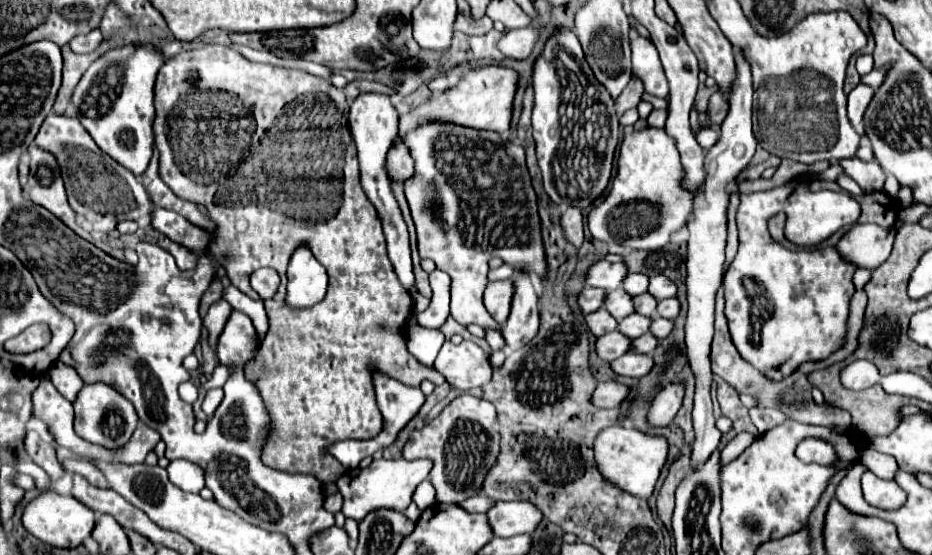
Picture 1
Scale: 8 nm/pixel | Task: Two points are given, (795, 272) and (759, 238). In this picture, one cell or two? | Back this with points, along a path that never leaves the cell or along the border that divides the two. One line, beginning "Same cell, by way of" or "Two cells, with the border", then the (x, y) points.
Same cell, by way of (776, 255)

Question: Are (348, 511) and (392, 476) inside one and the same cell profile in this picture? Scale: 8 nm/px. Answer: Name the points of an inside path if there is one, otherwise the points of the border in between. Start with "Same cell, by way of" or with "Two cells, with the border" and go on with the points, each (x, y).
Same cell, by way of (370, 496)

